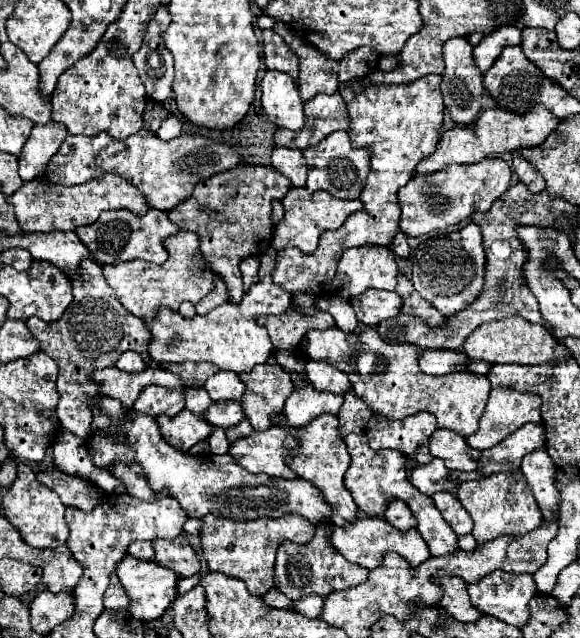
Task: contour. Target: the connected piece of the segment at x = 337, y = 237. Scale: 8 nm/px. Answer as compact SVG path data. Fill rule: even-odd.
M428 74L410 84L368 84L358 94L354 94L350 86L340 88L350 118L350 142L354 148L370 150L370 174L360 194L360 200L368 204L368 208L354 212L338 230L324 232L318 250L310 256L298 252L296 248L278 250L276 268L272 272L274 284L290 294L304 292L322 296L330 290L336 264L344 250L354 246L388 246L394 240L400 220L400 204L396 200L398 188L414 176L418 162L430 156L440 140L444 124L440 82L442 74Z

